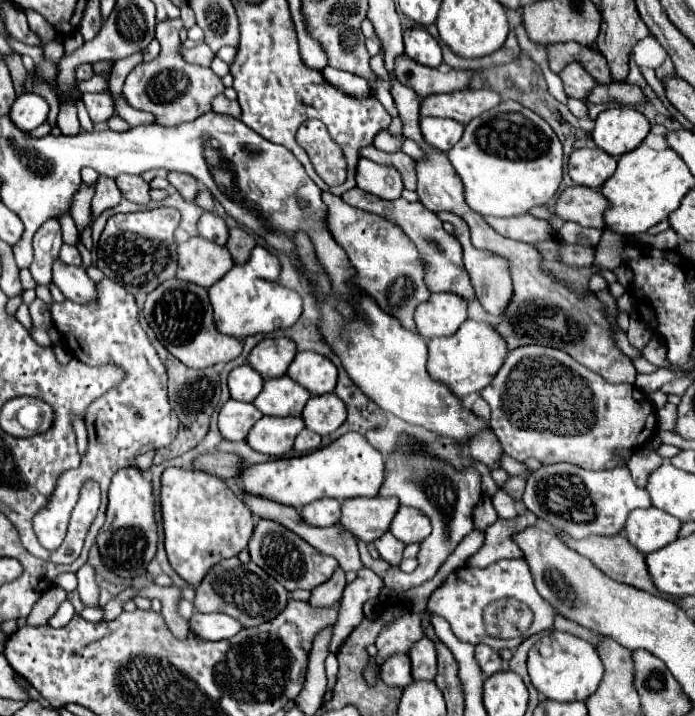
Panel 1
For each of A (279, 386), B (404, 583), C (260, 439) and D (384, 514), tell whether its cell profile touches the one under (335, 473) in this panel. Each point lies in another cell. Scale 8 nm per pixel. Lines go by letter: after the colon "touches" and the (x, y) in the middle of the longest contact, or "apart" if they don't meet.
A: apart
B: touches (384, 474)
C: touches (282, 456)
D: touches (361, 496)

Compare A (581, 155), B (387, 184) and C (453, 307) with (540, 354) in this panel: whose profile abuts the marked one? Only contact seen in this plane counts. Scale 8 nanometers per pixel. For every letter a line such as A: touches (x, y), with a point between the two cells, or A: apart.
A: apart
B: apart
C: apart

